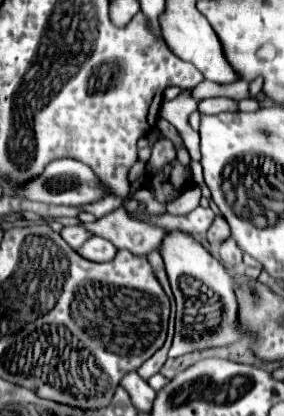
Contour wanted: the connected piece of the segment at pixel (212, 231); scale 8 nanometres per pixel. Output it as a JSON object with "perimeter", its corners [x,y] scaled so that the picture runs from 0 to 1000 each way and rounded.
{"perimeter":[[[761,517],[754,536],[739,541],[739,550],[732,550],[732,560],[725,560],[725,575],[732,575],[739,584],[782,584],[782,579],[803,575],[803,570],[810,570],[810,546],[803,546],[796,526],[789,526],[782,517]]]}

